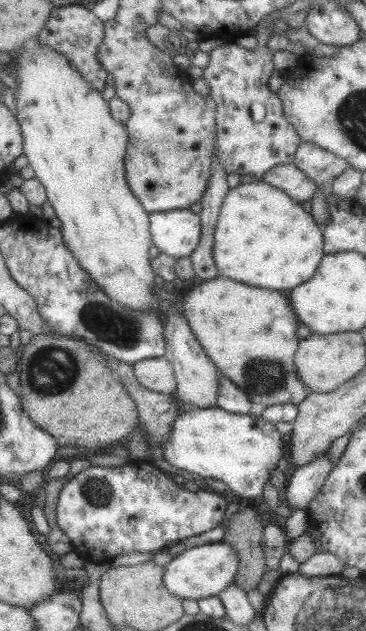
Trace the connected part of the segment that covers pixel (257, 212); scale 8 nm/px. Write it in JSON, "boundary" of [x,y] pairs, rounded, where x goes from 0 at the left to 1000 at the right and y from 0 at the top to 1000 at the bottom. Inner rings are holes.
{"boundary":[[[713,285],[628,298],[598,334],[585,376],[582,406],[598,439],[623,439],[716,458],[801,460],[863,433],[891,403],[883,396],[883,361],[852,339],[836,336],[822,322],[803,319],[776,301]]]}

